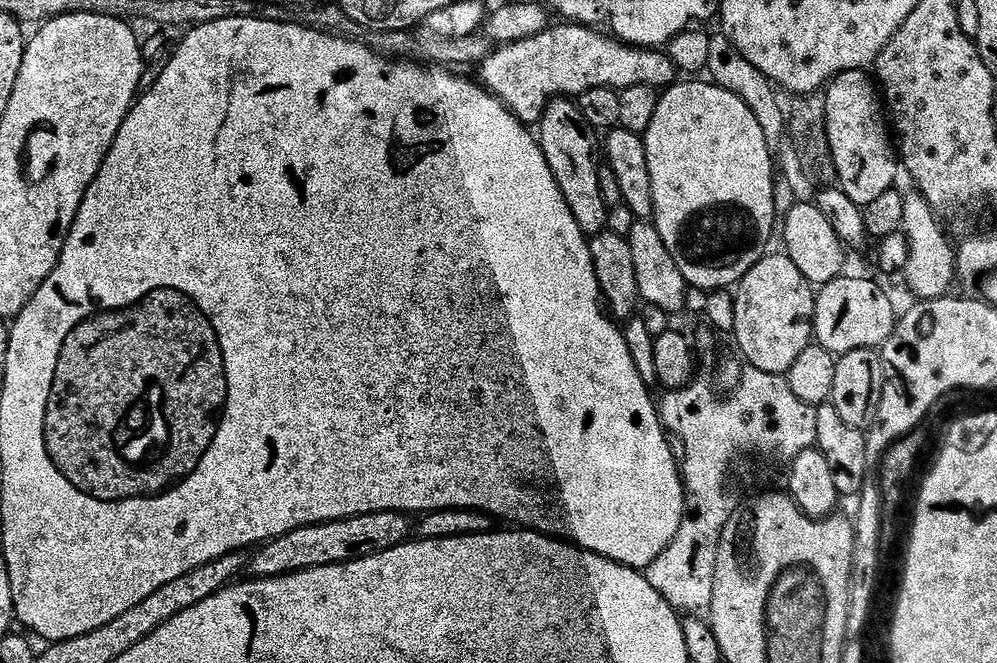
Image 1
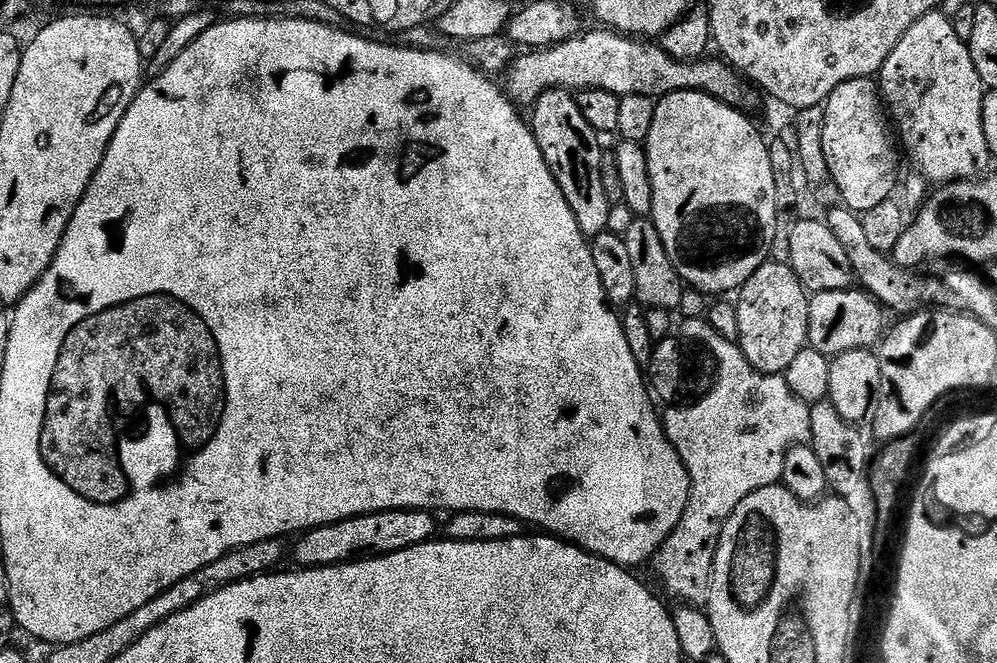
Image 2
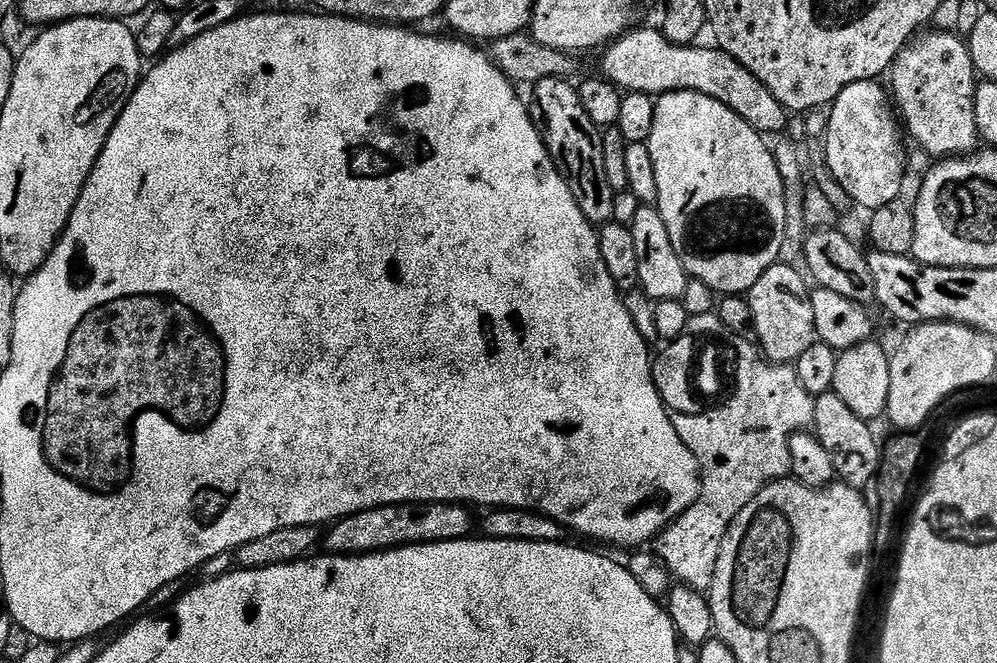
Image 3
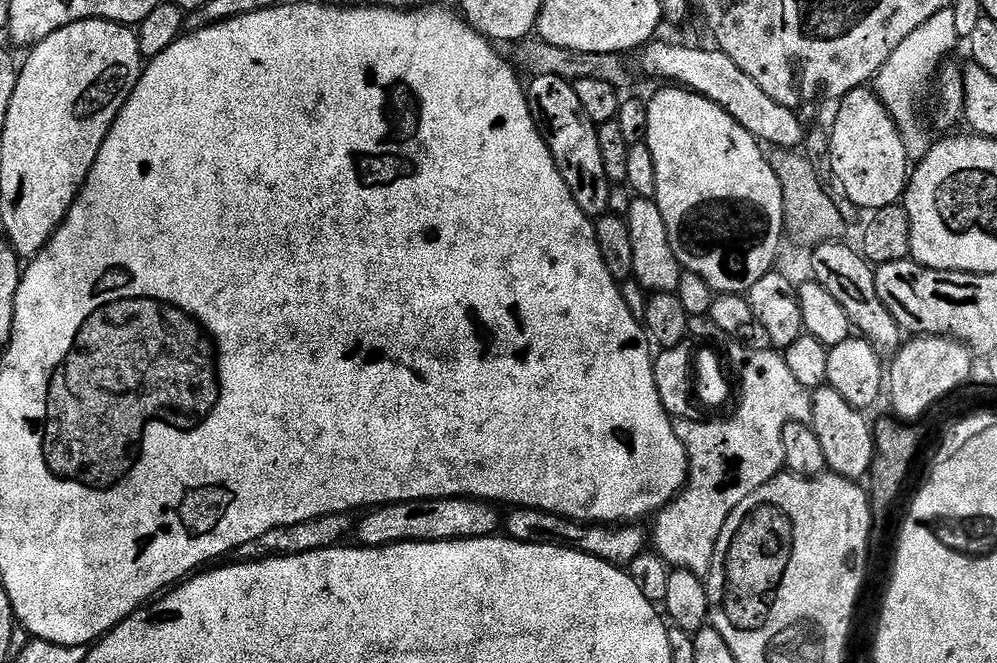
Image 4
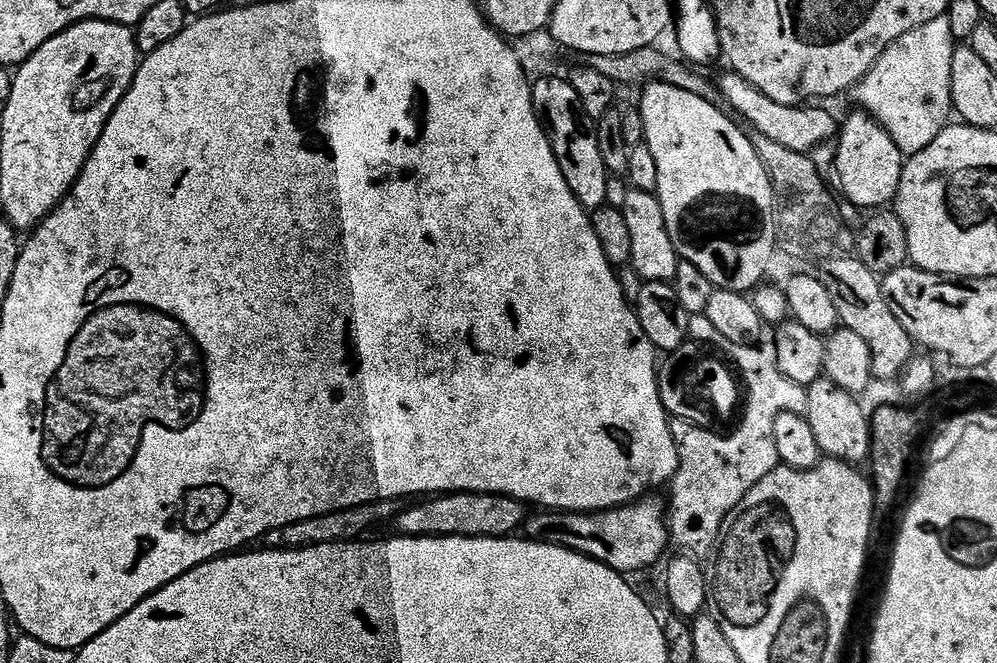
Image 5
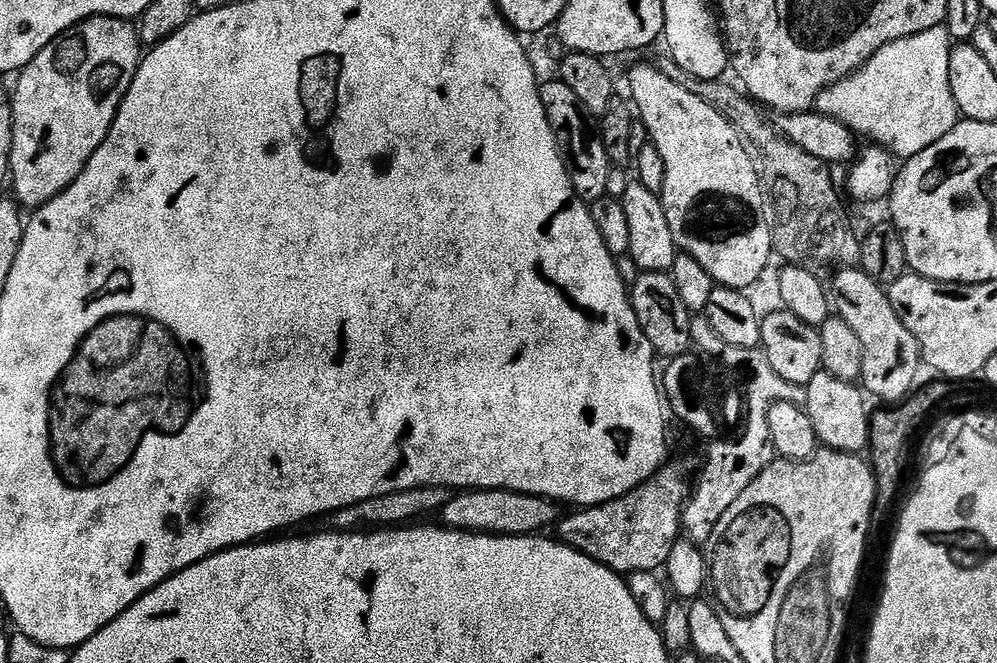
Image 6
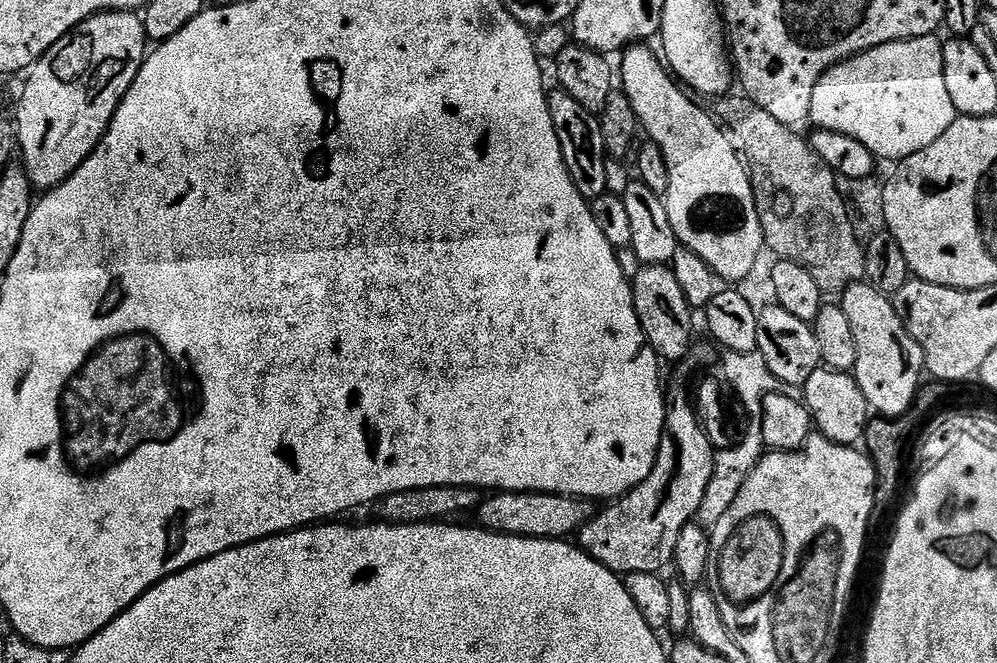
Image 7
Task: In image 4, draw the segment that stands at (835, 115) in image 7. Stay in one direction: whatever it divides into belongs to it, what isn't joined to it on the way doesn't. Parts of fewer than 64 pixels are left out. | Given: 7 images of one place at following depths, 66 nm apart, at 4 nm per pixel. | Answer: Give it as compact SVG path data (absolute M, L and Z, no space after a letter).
M952 7L943 8L930 22L918 26L906 42L890 54L890 58L882 66L882 70L875 78L874 91L878 99L886 106L886 110L894 118L898 130L902 134L902 142L906 146L909 161L918 162L926 158L932 149L933 137L928 137L924 124L920 121L920 95L928 88L928 83L933 83L942 65L945 63L947 52L956 48L956 43L961 39L954 23L954 10Z

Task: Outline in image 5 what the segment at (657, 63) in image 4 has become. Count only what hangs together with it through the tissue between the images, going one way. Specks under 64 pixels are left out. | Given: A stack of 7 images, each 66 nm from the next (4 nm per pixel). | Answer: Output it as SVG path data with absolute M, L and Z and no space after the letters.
M728 70L725 73L725 76L718 80L723 103L752 132L770 138L770 142L778 142L778 146L786 146L786 150L805 154L811 154L816 149L823 149L827 145L827 140L832 142L837 139L838 120L835 120L824 109L824 106L782 106L778 102L774 102L774 98L766 98L766 94L762 94L762 90L750 86L750 82L746 82L737 72Z

